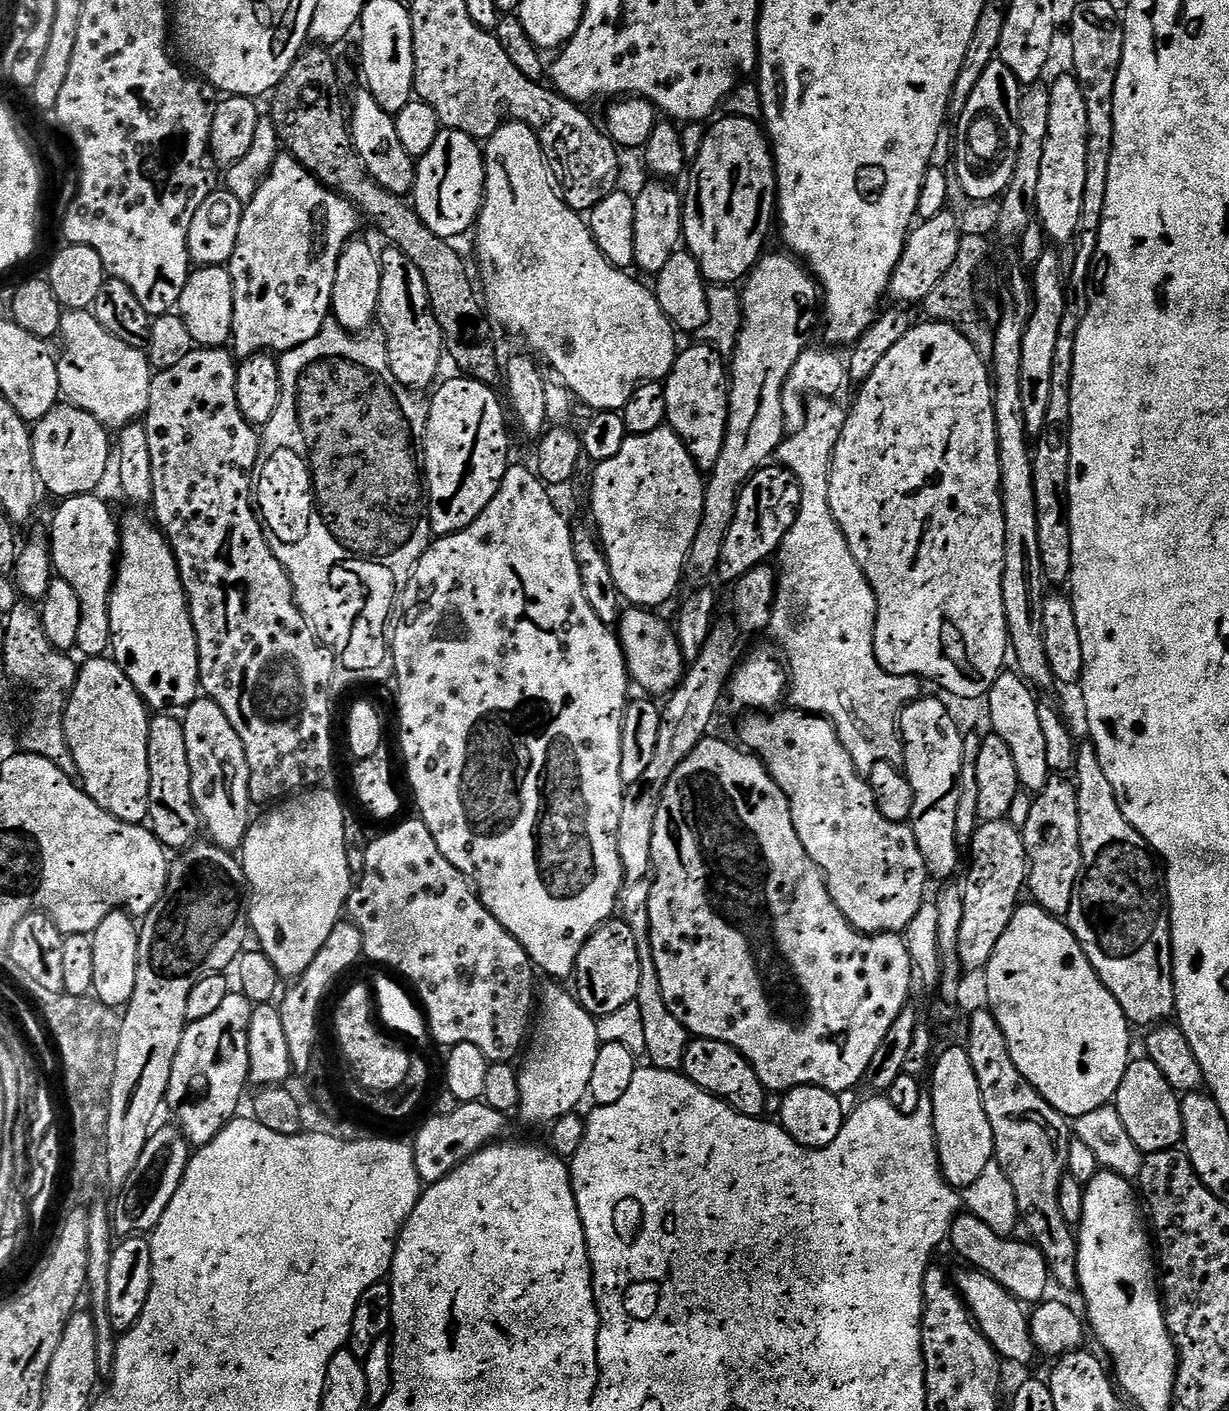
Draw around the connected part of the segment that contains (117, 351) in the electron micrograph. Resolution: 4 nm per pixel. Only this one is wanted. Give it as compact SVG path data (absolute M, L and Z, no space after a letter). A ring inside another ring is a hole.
M68 310L63 315L60 340L64 343L64 349L59 349L56 361L61 397L90 414L109 430L120 428L131 420L139 421L148 410L150 384L154 375L147 351L114 338L114 334L110 334L110 330L106 330L106 326L102 326L91 311Z

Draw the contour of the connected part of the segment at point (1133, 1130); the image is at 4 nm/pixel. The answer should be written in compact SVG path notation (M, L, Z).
M1133 1059L1129 1063L1126 1074L1122 1074L1122 1082L1116 1091L1114 1106L1118 1110L1118 1118L1122 1120L1130 1142L1138 1146L1141 1154L1149 1152L1170 1152L1183 1141L1181 1097L1162 1078L1158 1066L1152 1060Z

